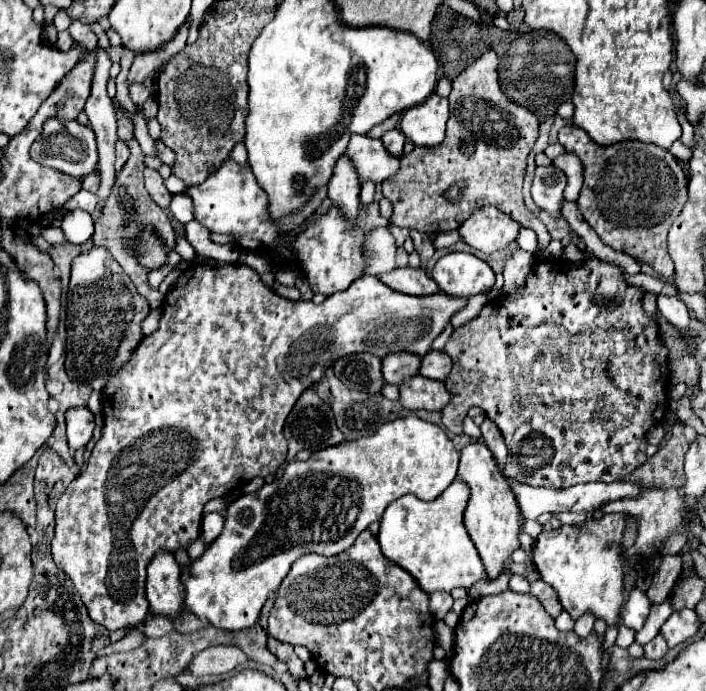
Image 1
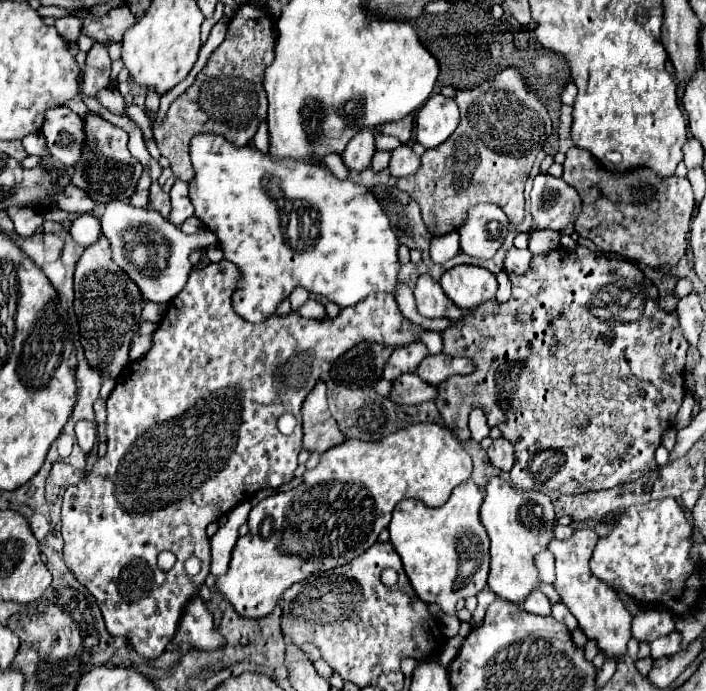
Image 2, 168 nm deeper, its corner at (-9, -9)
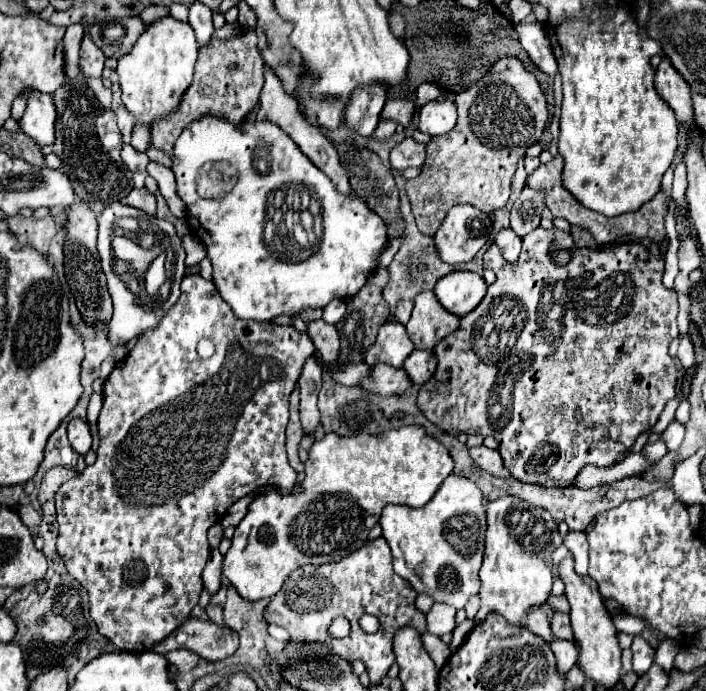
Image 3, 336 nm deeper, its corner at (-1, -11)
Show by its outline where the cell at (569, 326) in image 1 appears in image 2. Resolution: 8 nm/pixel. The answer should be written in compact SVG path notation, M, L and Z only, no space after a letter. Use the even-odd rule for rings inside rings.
M577 246L571 252L557 252L549 250L545 254L535 254L531 258L531 266L527 274L513 274L507 272L509 280L513 284L511 298L507 302L485 302L483 306L469 310L461 322L447 328L443 332L443 354L449 356L467 356L475 358L477 370L469 376L451 376L445 382L437 386L437 398L435 406L441 412L441 418L445 420L445 426L459 438L469 440L469 426L467 418L473 406L483 408L489 426L497 426L503 432L503 438L507 438L515 448L515 466L511 468L511 482L519 490L559 490L563 494L583 494L589 490L605 490L613 488L617 484L633 482L635 478L641 478L643 474L655 470L655 450L661 444L661 436L665 430L671 428L671 420L675 420L677 410L681 408L683 396L685 396L685 384L683 384L683 368L685 368L685 354L687 354L687 340L683 338L683 332L679 328L677 310L665 312L659 306L659 290L657 286L645 278L645 274L639 270L635 262L629 260L617 260L617 258L605 258L597 252L591 252L585 246Z

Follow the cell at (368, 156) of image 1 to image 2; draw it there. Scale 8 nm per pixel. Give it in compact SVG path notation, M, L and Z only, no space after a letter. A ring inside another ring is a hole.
M377 134L377 150L393 150L397 148L401 142L395 136L385 136L385 134Z

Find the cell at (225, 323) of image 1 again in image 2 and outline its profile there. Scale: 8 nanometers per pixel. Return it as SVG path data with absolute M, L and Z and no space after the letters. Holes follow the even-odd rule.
M221 260L217 264L197 268L197 270L193 270L189 274L187 286L181 290L181 294L177 294L171 300L163 320L159 322L157 330L153 332L151 350L143 358L139 358L135 362L129 362L129 366L123 368L121 376L117 380L117 386L113 388L111 396L107 398L107 454L95 462L95 466L91 468L91 472L87 476L83 476L77 484L69 486L65 490L65 496L63 496L61 534L63 534L63 540L65 540L63 552L65 552L67 568L95 596L97 606L101 608L107 632L113 634L113 636L123 636L139 656L149 658L149 660L157 658L157 656L161 656L165 652L165 646L175 636L175 630L179 626L179 620L183 616L183 610L185 610L187 602L199 594L199 588L201 588L201 584L205 582L205 578L209 574L211 546L209 546L209 538L205 534L207 524L211 524L211 522L219 520L221 516L229 514L237 504L251 500L255 492L259 492L263 488L281 488L281 486L289 484L295 478L297 454L301 452L301 440L303 440L301 404L303 404L305 396L311 392L311 388L315 386L315 382L329 372L335 358L345 354L361 338L363 340L383 342L383 344L389 344L389 346L395 348L395 346L403 346L403 344L419 340L419 332L421 332L421 326L409 322L399 312L399 306L397 306L393 294L371 294L371 298L365 298L363 302L359 302L359 304L355 304L351 308L343 308L341 314L335 320L331 320L331 318L327 318L327 320L307 320L307 318L299 316L297 312L291 312L285 318L275 314L267 322L251 324L251 322L245 322L243 318L239 318L235 314L233 306L231 306L231 294L235 290L237 278L239 278L239 268L235 264L231 264L229 260ZM285 412L289 412L289 414L293 414L297 418L297 426L295 426L291 436L281 434L279 428L277 428L277 420ZM163 550L169 550L169 552L173 552L177 556L175 566L171 570L167 570L167 572L159 570L159 566L157 566L157 556ZM189 556L199 556L201 562L203 562L203 568L201 568L201 572L197 576L189 576L185 572L185 568L183 568L183 562Z

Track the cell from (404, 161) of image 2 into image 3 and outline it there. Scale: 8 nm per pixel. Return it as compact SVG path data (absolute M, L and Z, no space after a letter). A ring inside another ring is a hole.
M405 138L391 150L389 162L397 172L405 168L421 168L425 162L425 144L419 144L413 138Z

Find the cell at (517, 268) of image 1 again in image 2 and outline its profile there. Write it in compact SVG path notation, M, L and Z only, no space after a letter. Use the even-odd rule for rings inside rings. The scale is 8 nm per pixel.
M511 246L505 254L505 268L515 272L515 274L523 274L527 270L531 262L531 252L529 250L519 250L515 246Z

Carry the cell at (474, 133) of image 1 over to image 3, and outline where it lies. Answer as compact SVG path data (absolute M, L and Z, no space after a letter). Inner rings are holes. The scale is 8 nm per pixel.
M503 58L493 64L493 68L477 84L455 94L455 106L459 112L457 126L441 138L431 138L427 144L427 160L421 168L421 174L413 180L407 180L405 184L417 228L425 236L433 236L439 224L445 220L447 212L457 204L473 204L487 214L495 214L497 210L505 208L511 196L511 180L517 170L517 162L525 158L529 146L539 142L549 118L547 102L535 76L529 74L517 58Z

